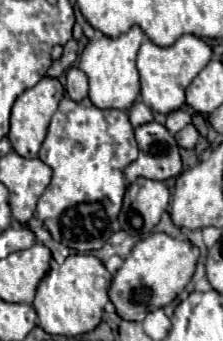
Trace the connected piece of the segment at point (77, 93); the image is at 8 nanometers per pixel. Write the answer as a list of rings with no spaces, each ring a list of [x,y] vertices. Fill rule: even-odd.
[[[69,68],[67,70],[67,80],[65,80],[65,90],[71,100],[79,102],[87,96],[87,76],[79,68]]]

